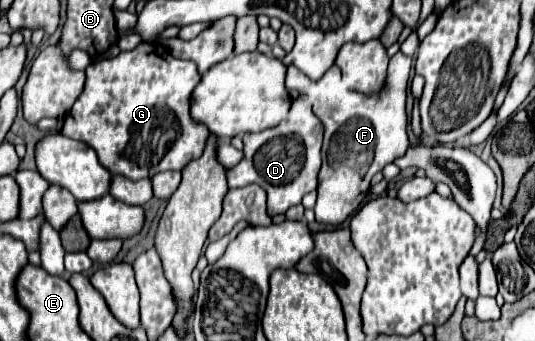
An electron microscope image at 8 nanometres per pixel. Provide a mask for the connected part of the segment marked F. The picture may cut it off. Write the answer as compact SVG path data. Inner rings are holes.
M413 31L400 45L401 52L397 52L389 60L389 68L387 68L389 76L381 92L377 92L377 96L365 96L361 92L343 88L339 82L337 66L331 66L323 74L323 78L315 82L309 80L297 68L287 66L285 88L309 96L313 100L313 112L325 128L323 148L321 148L323 166L319 170L317 204L315 204L317 222L333 224L333 226L339 226L341 222L345 222L353 212L357 212L357 208L365 200L371 178L373 178L373 184L383 180L383 174L379 170L383 170L397 156L403 156L405 150L409 148L405 92L407 92L409 70L411 70L409 56L415 55L419 44L417 33Z

